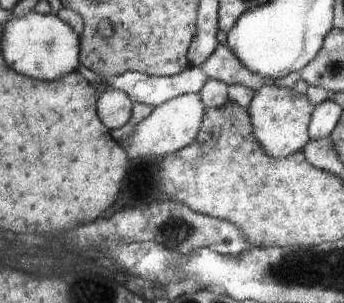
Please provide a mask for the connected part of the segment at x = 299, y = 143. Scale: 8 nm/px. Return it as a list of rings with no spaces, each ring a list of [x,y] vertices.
[[[274,82],[258,89],[247,108],[258,142],[265,148],[270,158],[278,159],[300,152],[308,144],[309,122],[312,120],[314,109],[306,95],[298,94]]]

